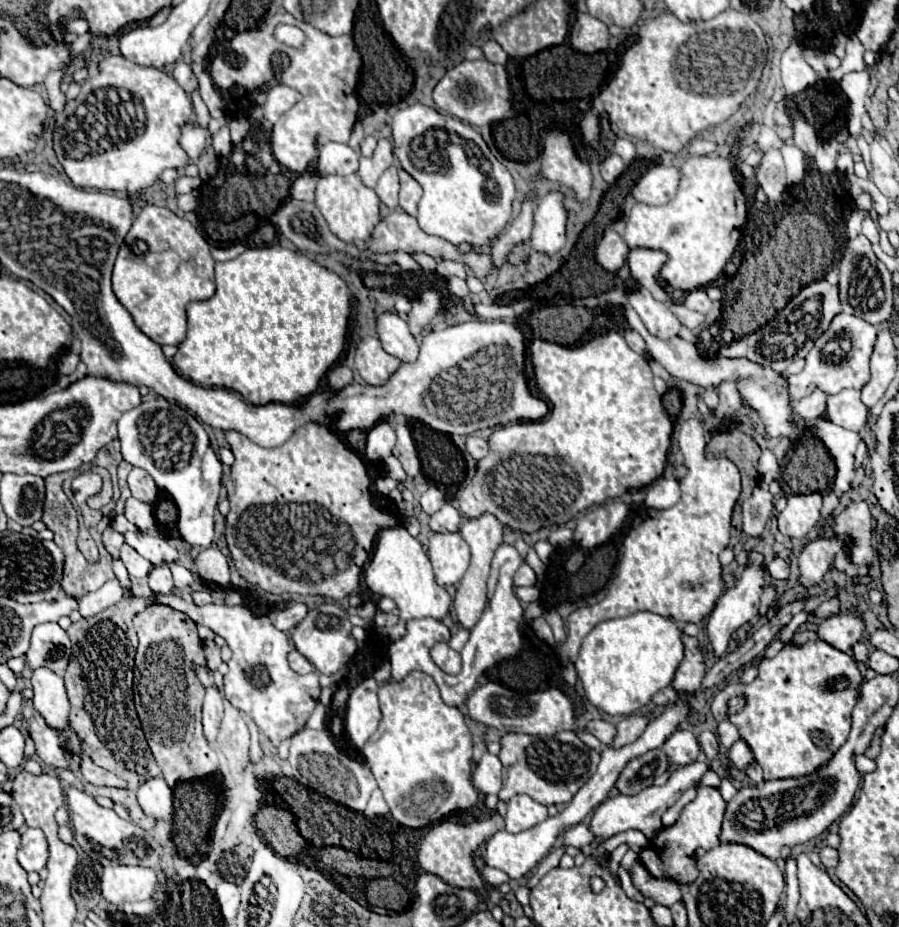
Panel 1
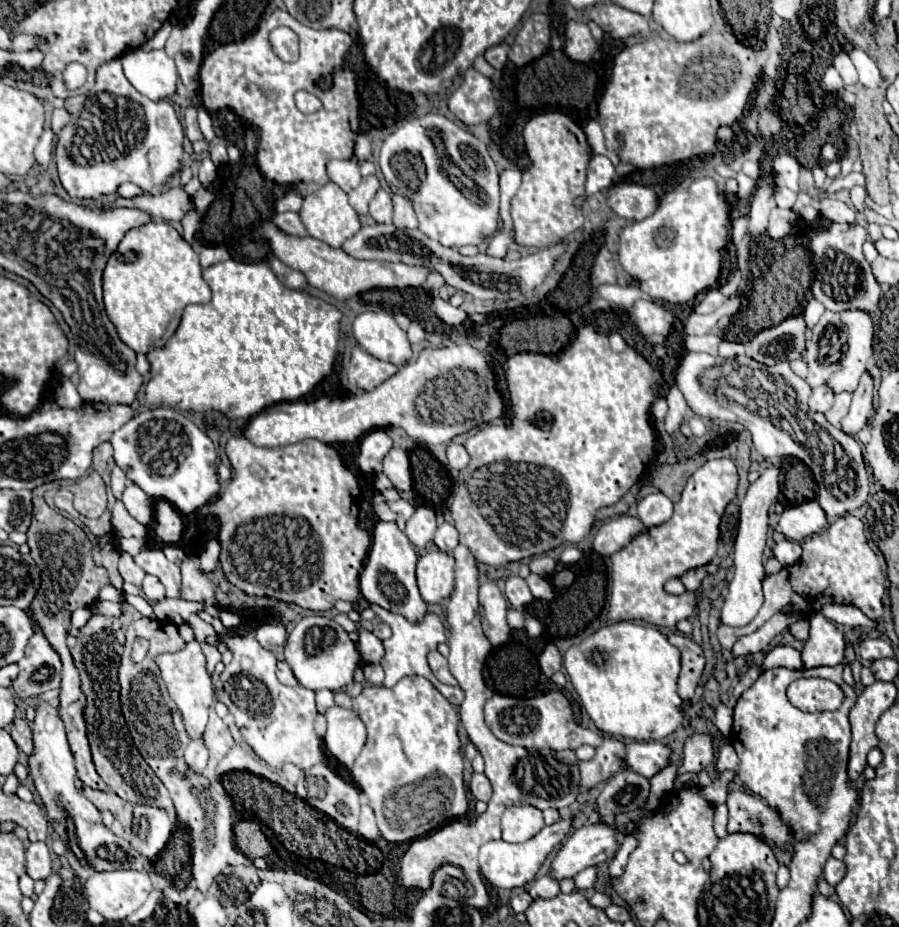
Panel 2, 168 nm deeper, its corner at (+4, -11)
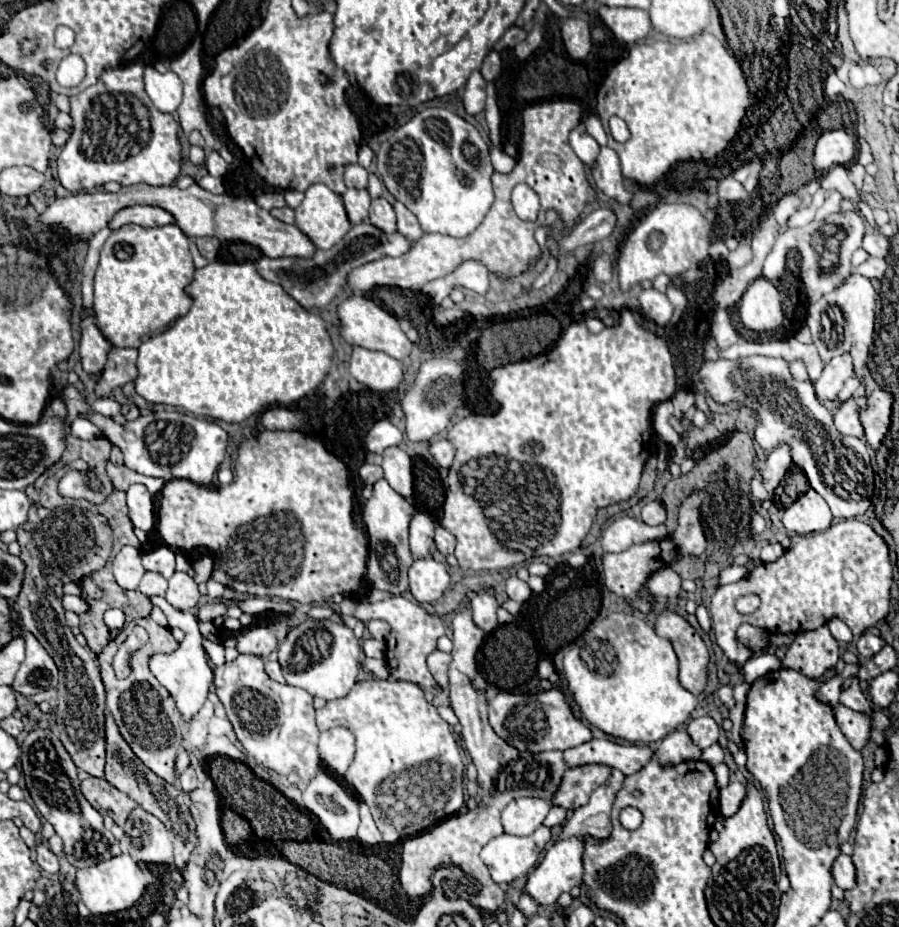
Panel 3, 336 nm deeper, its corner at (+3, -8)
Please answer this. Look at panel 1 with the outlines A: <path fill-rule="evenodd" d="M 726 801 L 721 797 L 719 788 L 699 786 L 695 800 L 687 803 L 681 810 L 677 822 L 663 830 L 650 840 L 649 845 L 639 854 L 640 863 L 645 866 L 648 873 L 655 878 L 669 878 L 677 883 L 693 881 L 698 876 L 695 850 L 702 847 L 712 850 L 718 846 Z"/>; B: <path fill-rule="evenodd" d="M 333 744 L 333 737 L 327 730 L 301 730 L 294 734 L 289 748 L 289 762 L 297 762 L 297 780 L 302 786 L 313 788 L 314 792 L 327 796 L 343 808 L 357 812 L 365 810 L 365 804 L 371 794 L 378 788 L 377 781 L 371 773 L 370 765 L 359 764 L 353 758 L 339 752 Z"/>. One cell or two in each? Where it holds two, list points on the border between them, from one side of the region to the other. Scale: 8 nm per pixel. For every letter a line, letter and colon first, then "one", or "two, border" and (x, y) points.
A: one
B: one

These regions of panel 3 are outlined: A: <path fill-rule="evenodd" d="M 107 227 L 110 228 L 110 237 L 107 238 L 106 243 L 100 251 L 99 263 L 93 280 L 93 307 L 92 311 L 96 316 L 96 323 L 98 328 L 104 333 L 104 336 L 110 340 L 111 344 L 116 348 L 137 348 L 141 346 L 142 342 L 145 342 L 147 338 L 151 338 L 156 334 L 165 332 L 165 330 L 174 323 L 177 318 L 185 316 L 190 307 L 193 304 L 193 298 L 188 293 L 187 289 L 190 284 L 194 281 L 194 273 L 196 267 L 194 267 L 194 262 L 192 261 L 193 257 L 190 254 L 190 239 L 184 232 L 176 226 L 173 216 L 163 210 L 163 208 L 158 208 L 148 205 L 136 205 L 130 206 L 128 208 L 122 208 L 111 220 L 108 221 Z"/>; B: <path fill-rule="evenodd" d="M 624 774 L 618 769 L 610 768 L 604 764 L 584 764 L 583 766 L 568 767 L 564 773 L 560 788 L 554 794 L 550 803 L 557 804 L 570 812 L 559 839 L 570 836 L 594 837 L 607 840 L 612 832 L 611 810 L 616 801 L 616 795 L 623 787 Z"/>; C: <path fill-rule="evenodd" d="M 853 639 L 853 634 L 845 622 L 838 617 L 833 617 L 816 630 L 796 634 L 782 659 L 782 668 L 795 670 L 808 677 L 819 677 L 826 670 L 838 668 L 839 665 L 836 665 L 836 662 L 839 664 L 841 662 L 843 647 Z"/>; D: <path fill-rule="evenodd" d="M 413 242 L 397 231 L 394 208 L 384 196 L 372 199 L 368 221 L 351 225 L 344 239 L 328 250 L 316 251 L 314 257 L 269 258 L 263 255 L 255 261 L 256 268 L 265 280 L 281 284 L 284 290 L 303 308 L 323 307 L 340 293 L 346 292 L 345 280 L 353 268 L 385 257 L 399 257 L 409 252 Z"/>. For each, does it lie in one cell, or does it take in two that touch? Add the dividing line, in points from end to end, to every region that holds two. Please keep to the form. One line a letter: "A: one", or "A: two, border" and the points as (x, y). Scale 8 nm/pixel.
A: two, border (174, 223), (155, 226), (128, 223), (111, 231)
B: two, border (613, 769), (605, 782), (590, 795), (589, 799), (583, 805), (570, 812)
C: two, border (827, 623), (831, 635), (842, 647)
D: two, border (368, 221), (384, 231), (396, 231)

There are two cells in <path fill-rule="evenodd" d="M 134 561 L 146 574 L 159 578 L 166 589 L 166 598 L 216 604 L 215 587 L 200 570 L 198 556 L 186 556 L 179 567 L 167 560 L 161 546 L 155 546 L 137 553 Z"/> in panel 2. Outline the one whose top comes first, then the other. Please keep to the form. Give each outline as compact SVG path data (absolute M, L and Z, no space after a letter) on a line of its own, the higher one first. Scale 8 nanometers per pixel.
M161 546L143 549L136 554L134 561L146 574L159 578L162 586L166 589L166 598L179 596L179 588L181 587L180 567L167 560Z
M186 556L180 565L181 587L178 599L191 602L216 604L215 587L209 577L200 570L198 556Z

